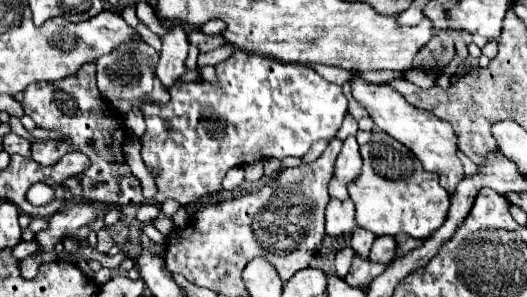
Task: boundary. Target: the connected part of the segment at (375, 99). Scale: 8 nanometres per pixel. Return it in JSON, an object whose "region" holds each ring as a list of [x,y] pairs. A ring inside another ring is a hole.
{"region":[[[353,77],[349,83],[351,83],[355,101],[367,109],[367,113],[371,115],[375,125],[381,131],[395,137],[397,141],[401,141],[405,147],[409,147],[419,157],[419,161],[423,163],[423,167],[427,171],[439,175],[441,187],[445,187],[447,193],[453,193],[457,183],[465,177],[463,165],[457,157],[457,135],[455,135],[453,127],[445,121],[439,121],[433,113],[409,105],[395,89],[389,89],[389,85],[385,85],[385,83],[381,83],[381,85],[369,83],[361,77]]]}

